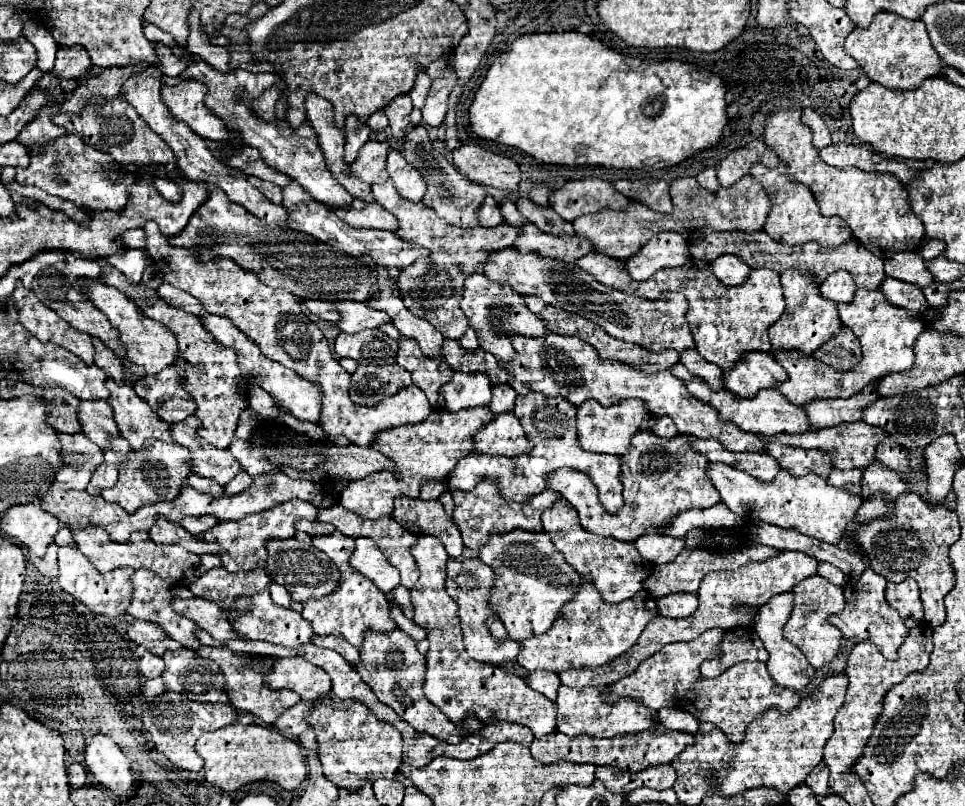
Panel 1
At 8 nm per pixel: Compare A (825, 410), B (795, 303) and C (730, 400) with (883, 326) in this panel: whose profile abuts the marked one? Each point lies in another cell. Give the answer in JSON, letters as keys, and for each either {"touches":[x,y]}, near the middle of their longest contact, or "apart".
{"A":{"touches":[838,397]},"B":{"touches":[793,350]},"C":{"touches":[786,398]}}

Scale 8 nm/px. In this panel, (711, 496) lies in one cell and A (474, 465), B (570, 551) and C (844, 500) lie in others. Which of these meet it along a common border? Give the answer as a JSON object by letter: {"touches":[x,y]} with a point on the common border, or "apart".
{"A":{"touches":[595,485]},"B":{"touches":[590,531]},"C":{"touches":[712,482]}}

